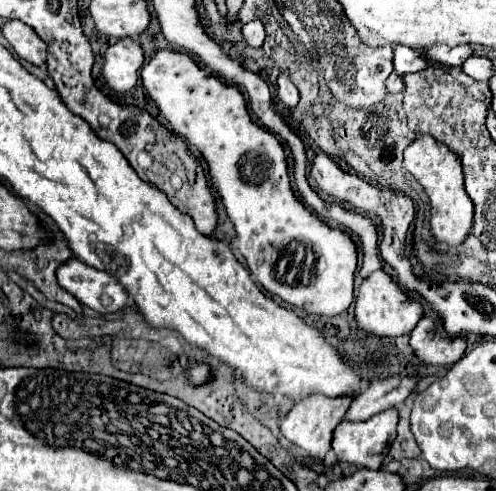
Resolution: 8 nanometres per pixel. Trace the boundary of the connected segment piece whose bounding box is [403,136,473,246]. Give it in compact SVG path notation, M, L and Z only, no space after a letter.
M419 136L415 142L411 142L405 148L405 168L415 176L415 180L423 186L423 190L427 192L429 200L431 200L431 234L435 240L439 242L447 242L449 246L459 246L471 232L473 228L473 202L469 198L469 194L463 188L463 170L461 170L461 160L455 152L451 152L445 144L441 144L439 140L433 140L431 136Z

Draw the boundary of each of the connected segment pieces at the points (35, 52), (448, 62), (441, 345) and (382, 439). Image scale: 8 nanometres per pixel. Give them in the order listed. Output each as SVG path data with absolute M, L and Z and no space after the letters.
M7 20L1 28L1 34L7 38L7 42L15 48L19 58L41 64L45 62L45 44L37 36L37 32L31 26L25 26L21 20Z
M433 44L433 46L427 46L421 50L421 56L427 62L445 64L445 66L461 66L471 54L473 54L473 48L469 44L459 44L459 46Z
M421 318L411 332L411 348L415 356L425 364L455 364L465 354L465 340L445 336L433 318Z
M391 408L389 412L381 412L381 416L373 416L373 420L365 422L341 422L333 432L333 452L337 456L337 462L349 462L357 468L369 468L379 470L383 458L389 452L389 444L395 438L395 426L397 426L397 410Z

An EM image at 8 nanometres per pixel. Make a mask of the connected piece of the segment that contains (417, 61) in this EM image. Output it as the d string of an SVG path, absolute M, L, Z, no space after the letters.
M395 46L393 64L395 64L395 72L397 74L419 72L419 70L427 68L427 62L419 54L415 54L415 50L409 48L409 46Z

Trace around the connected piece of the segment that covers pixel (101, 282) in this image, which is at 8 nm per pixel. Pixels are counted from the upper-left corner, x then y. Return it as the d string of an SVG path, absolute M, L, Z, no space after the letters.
M77 258L65 260L57 268L57 282L81 304L89 306L99 314L111 314L123 310L127 304L125 290L113 276L93 266L83 264Z

